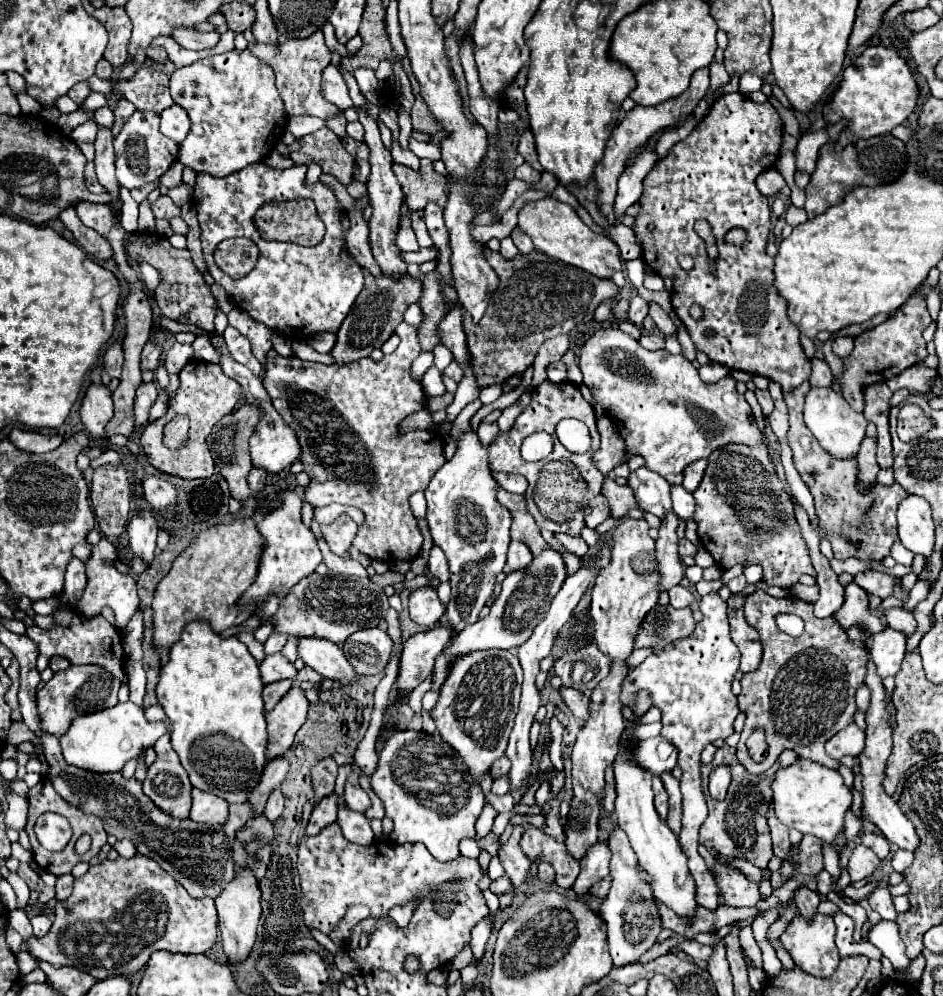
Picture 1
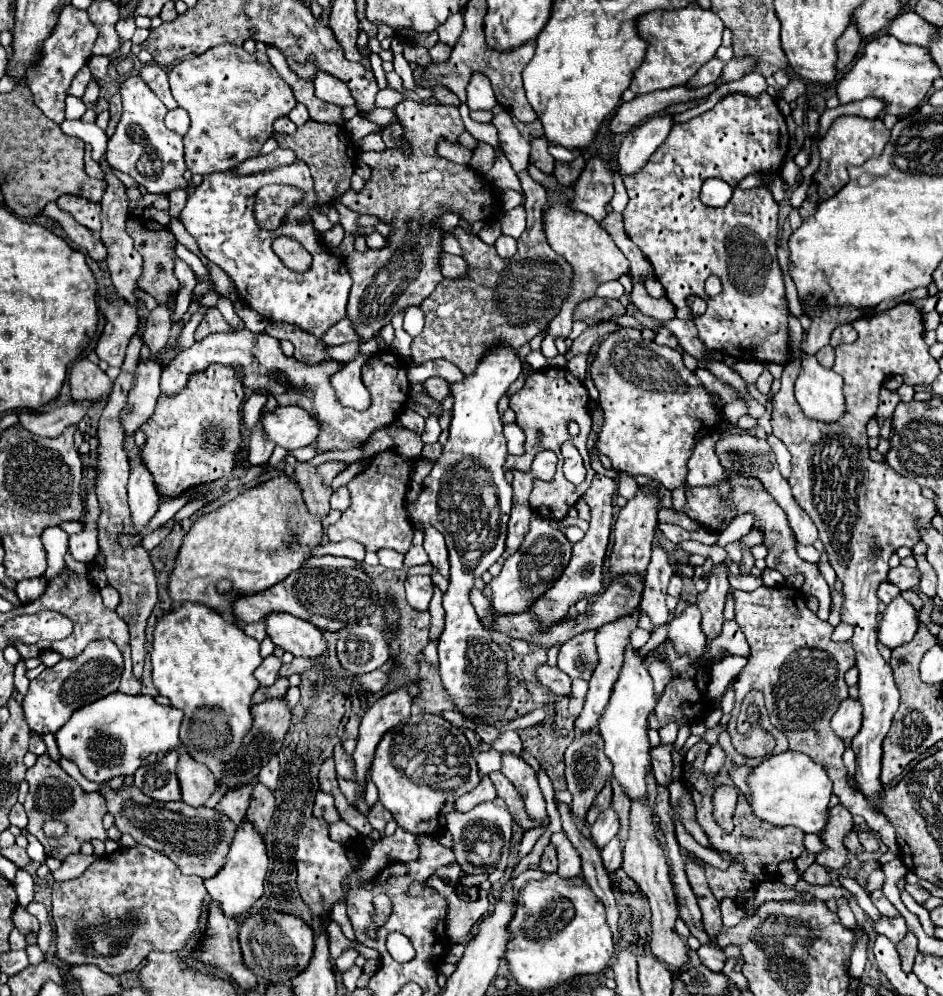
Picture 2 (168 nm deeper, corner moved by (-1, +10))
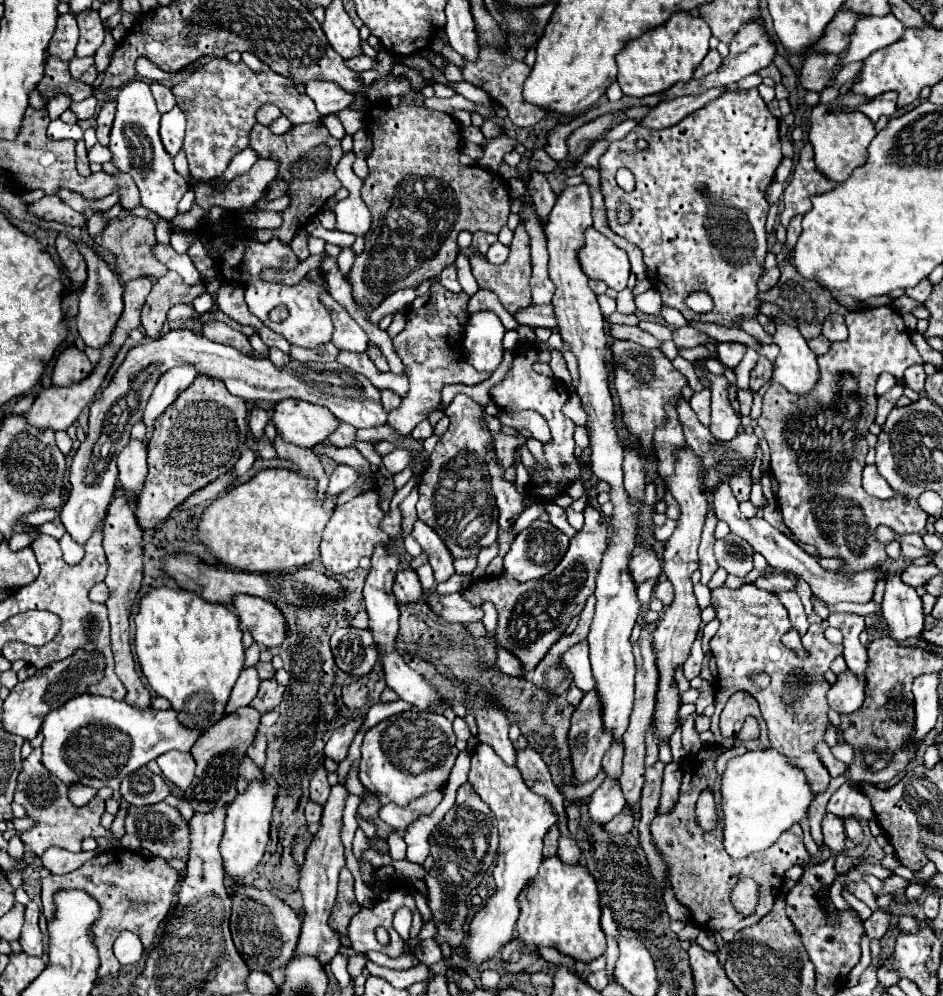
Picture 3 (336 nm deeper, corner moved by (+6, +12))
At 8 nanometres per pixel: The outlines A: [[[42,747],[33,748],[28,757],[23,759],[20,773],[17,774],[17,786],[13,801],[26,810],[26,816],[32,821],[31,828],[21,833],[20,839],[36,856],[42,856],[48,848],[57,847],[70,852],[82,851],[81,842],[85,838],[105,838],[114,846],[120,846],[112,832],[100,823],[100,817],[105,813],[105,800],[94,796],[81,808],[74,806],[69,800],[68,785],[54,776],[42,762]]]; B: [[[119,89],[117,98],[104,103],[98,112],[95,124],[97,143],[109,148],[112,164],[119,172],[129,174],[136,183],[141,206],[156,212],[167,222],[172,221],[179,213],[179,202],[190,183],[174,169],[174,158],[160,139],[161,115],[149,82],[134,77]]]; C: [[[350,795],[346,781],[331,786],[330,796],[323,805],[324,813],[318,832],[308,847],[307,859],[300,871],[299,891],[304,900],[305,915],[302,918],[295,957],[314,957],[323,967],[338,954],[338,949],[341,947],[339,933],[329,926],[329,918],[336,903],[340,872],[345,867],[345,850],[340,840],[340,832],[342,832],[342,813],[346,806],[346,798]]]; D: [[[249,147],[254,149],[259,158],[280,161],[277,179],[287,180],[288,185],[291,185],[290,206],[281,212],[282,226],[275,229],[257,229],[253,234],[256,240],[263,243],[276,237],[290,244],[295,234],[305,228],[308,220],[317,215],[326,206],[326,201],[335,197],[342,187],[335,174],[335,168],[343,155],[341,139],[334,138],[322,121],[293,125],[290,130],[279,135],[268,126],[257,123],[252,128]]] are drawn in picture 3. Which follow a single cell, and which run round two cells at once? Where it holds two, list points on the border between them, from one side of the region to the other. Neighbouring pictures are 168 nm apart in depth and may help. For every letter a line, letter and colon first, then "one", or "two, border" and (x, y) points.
A: one
B: two, border (116, 100), (112, 123), (107, 145)
C: one
D: one

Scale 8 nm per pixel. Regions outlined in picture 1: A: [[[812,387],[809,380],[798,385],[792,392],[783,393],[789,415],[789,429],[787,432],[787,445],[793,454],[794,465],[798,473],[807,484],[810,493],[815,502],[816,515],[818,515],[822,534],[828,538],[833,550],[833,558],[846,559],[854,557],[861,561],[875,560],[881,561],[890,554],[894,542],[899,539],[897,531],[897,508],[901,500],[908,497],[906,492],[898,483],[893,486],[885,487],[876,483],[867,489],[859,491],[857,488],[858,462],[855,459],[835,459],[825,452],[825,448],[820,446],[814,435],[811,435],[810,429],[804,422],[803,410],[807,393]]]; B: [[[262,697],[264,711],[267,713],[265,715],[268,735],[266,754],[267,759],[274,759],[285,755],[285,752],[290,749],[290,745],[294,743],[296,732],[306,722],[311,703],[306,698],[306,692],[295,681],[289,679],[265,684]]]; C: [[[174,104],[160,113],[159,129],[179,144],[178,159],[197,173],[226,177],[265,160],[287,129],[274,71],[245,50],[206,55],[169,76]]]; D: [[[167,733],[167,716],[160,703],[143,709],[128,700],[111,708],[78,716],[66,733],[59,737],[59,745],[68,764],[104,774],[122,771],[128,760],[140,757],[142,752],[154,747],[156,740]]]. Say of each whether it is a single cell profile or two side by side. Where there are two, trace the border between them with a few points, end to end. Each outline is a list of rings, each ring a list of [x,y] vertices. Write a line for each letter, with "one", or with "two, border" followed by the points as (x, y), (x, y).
A: one
B: two, border (295, 684), (280, 698), (267, 713)
C: two, border (175, 103), (178, 103), (185, 109), (190, 122), (189, 129), (180, 144)
D: two, border (144, 709), (143, 714), (149, 720), (164, 720), (166, 722)

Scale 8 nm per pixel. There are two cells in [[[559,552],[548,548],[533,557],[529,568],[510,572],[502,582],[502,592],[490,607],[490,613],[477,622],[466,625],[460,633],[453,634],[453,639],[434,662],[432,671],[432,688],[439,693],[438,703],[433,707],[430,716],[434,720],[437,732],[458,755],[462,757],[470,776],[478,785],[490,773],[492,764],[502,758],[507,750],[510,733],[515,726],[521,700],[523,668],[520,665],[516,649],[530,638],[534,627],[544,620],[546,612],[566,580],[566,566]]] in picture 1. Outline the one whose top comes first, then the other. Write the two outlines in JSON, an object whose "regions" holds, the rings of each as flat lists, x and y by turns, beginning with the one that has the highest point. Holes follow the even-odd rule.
{"regions":[[[548,548,537,557,533,557,529,568,508,573,504,582,501,583,500,596,490,607,490,613,485,618,479,618,477,622,466,625,460,633,453,634,453,639,448,646,438,654,432,671,431,690,440,693,446,682,447,673,450,672,451,661,460,656,492,649,516,650,530,638,531,633,534,633,534,627,544,620,554,597,566,580,566,566,562,558,559,552]],[[492,649,471,652,451,661,450,672,430,716,437,732,462,757,478,785,492,764,507,750,521,700,523,668,516,650]]]}

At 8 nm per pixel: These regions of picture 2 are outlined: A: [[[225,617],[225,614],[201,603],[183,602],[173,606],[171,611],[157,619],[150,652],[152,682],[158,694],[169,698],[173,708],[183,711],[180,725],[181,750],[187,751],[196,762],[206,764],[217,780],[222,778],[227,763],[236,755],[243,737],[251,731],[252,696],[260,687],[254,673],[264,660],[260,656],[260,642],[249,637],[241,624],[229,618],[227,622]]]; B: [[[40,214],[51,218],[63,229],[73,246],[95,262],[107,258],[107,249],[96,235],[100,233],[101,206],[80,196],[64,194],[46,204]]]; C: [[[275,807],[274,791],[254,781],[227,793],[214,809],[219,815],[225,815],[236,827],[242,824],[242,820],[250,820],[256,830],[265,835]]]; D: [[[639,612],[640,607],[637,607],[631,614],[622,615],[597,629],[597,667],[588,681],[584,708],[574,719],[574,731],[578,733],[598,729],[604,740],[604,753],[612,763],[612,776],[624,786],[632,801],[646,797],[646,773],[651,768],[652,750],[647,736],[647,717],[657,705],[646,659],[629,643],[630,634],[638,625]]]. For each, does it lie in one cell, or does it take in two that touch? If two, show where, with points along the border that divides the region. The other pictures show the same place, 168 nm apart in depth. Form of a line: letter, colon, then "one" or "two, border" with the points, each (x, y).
A: one
B: two, border (56, 201), (55, 203), (60, 209), (69, 213), (79, 223), (96, 234)
C: two, border (254, 783), (245, 812), (246, 818)
D: two, border (628, 642), (624, 646), (618, 675), (610, 689), (608, 700), (598, 717), (597, 727)

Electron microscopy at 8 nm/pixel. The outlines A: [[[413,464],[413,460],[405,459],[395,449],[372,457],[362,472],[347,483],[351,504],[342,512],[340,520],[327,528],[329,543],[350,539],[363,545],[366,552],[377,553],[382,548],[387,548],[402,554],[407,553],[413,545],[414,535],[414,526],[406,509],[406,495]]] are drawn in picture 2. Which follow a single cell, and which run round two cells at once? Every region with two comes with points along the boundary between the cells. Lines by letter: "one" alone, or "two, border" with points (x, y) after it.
A: one

